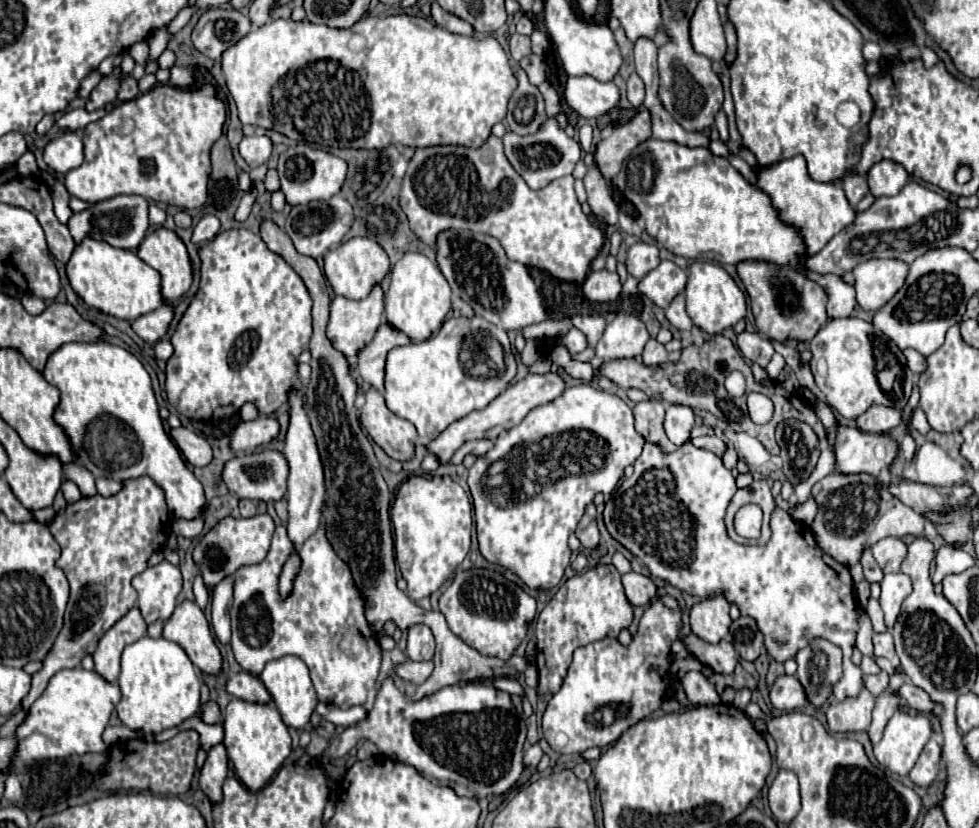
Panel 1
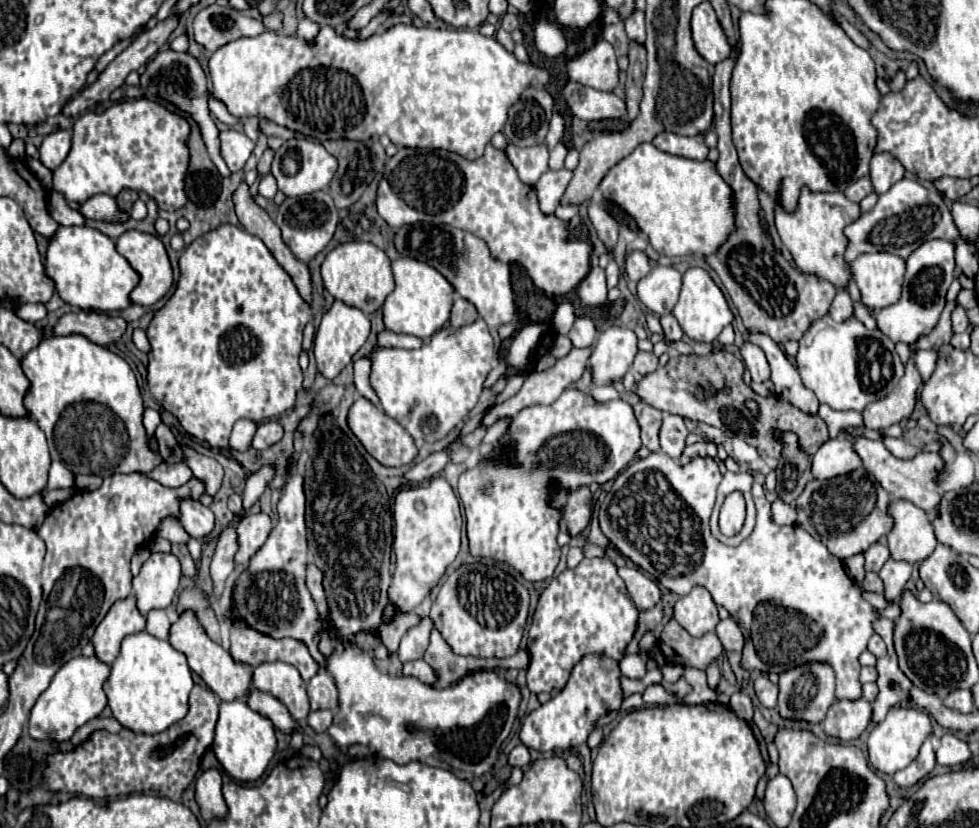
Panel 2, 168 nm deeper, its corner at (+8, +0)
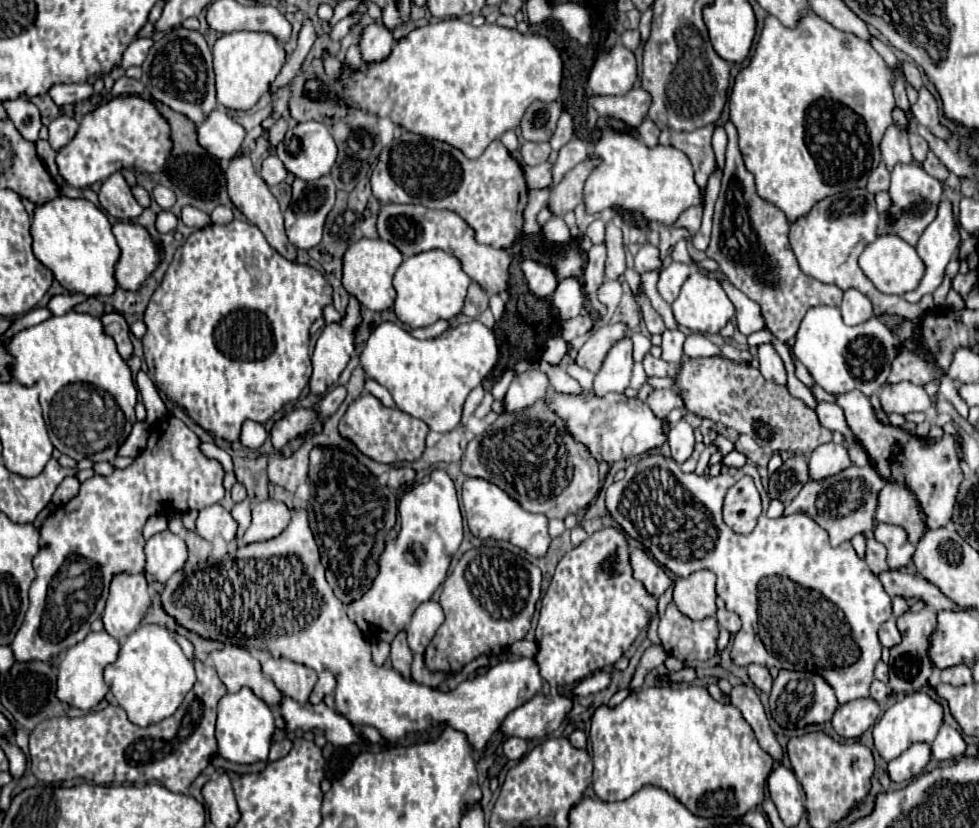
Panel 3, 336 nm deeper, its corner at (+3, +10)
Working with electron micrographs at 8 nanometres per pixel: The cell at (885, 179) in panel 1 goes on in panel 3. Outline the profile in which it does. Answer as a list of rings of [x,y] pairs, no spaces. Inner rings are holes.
[[[890,126],[880,142],[880,152],[882,152],[882,162],[886,164],[888,170],[892,170],[896,164],[912,164],[912,154],[910,154],[910,144],[906,130],[900,126]]]

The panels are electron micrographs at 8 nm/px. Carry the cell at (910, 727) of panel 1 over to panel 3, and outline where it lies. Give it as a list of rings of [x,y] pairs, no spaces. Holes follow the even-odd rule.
[[[914,692],[904,696],[894,706],[890,706],[884,712],[884,716],[876,722],[876,726],[873,726],[874,747],[886,762],[890,762],[900,754],[904,754],[916,742],[932,742],[940,726],[942,726],[942,706],[934,702],[928,694]]]

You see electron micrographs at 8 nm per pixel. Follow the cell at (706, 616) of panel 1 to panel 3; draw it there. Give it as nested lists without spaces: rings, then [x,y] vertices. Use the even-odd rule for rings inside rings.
[[[700,570],[674,584],[674,604],[690,620],[704,620],[716,614],[716,576]]]

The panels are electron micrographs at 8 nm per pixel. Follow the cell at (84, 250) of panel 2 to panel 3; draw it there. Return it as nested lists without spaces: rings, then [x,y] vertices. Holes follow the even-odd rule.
[[[58,196],[46,206],[38,206],[32,218],[34,256],[52,270],[54,278],[68,290],[84,296],[110,296],[118,288],[114,270],[120,260],[120,248],[112,234],[106,214],[88,200]]]

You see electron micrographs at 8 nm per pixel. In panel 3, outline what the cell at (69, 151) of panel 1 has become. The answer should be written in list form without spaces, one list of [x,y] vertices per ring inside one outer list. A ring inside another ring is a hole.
[[[58,116],[48,126],[48,132],[50,132],[48,142],[50,142],[50,146],[54,150],[64,148],[74,138],[76,130],[78,130],[78,122],[74,118],[70,118],[70,116]]]

